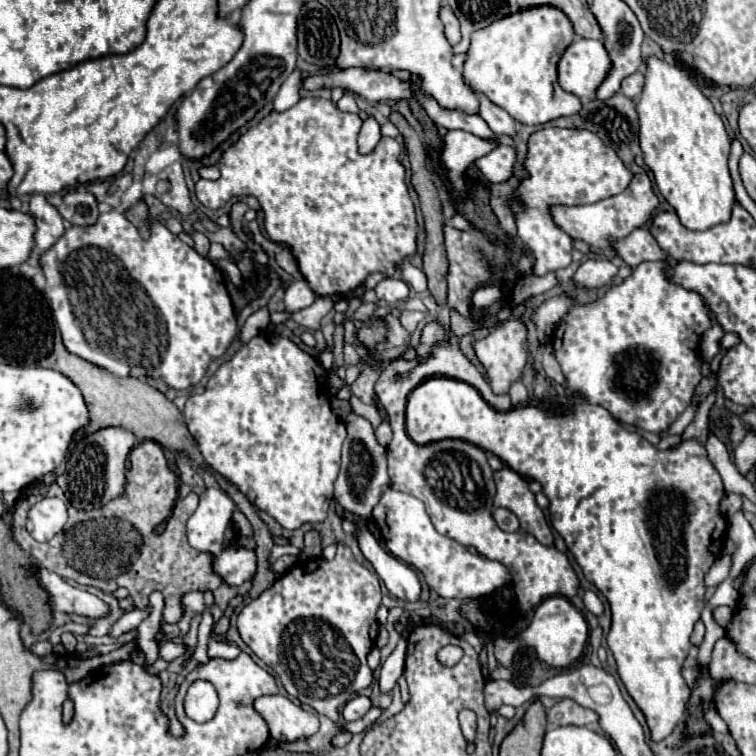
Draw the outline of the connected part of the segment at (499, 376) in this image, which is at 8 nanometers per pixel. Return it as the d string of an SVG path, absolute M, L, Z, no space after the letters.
M523 305L515 307L511 317L507 321L503 321L503 325L499 329L495 329L491 335L487 335L485 339L479 339L473 343L475 347L475 353L477 353L477 359L483 363L485 371L487 371L487 377L489 377L489 383L491 383L491 389L499 395L503 393L509 393L509 387L513 381L519 381L521 379L521 371L527 363L527 347L525 347L525 339L527 339L527 331L525 327L517 321L517 317L523 313Z

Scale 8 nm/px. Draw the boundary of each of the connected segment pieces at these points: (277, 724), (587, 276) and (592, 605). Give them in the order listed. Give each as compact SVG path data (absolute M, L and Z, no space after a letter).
M265 695L253 701L253 707L269 725L269 733L279 743L307 739L319 729L319 717L295 705L285 695Z
M587 259L575 273L575 283L583 287L609 285L617 273L617 267L607 259Z
M585 591L583 593L583 605L593 613L593 615L601 615L603 613L603 603L599 601L599 597L593 591Z

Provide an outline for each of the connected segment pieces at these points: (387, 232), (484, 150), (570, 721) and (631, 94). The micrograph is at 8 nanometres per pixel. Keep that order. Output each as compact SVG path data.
M305 97L285 113L269 113L257 127L241 135L219 161L219 181L197 181L195 195L211 209L221 209L231 197L257 197L271 241L287 243L293 249L303 277L317 295L337 297L363 283L371 271L393 275L395 265L417 249L415 209L405 187L405 169L397 159L399 153L401 147L391 137L381 137L369 155L357 153L357 115L339 111L327 99Z
M447 131L447 135L441 139L441 155L439 165L441 171L447 173L447 179L455 179L465 173L465 169L479 157L487 155L491 147L495 147L495 141L479 139L467 131Z
M561 699L547 711L549 725L581 725L581 727L595 727L599 717L591 709L579 707L571 699Z
M643 73L629 75L629 77L623 79L623 83L621 83L621 93L623 93L627 99L637 99L637 97L641 95L641 89L643 89Z

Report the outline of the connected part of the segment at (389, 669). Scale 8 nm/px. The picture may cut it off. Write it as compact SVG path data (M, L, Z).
M399 641L395 651L381 665L381 677L379 677L381 693L387 693L395 687L397 679L403 675L403 667L405 667L405 641Z

